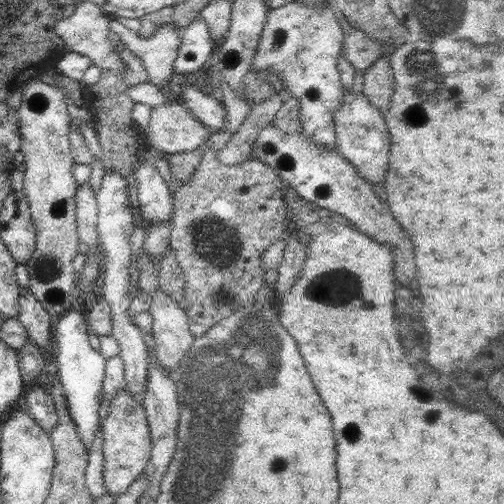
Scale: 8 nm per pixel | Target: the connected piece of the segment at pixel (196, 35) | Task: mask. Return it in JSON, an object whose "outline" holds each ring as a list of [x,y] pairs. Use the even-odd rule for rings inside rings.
{"outline":[[[198,15],[181,35],[181,42],[174,62],[176,72],[188,75],[200,73],[207,67],[207,60],[215,50],[206,19]]]}

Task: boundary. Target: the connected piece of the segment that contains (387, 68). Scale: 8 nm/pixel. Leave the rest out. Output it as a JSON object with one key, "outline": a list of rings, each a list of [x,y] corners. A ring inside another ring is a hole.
{"outline":[[[384,55],[379,59],[376,59],[376,62],[370,65],[370,69],[363,74],[364,75],[363,94],[367,97],[367,100],[370,100],[371,104],[374,104],[374,107],[382,111],[382,114],[388,111],[394,93],[393,91],[395,88],[395,79],[390,61],[388,60],[389,60],[388,55]]]}

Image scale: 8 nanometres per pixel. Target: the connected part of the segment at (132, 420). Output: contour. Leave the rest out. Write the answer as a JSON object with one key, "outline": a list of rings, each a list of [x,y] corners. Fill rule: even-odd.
{"outline":[[[120,389],[110,402],[110,411],[102,424],[103,482],[107,492],[116,497],[123,495],[136,481],[151,457],[151,434],[143,407],[128,389]]]}

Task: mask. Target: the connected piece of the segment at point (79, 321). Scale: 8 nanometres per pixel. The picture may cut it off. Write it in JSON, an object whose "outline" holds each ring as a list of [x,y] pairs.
{"outline":[[[76,303],[60,318],[52,338],[54,344],[52,357],[58,363],[57,373],[60,383],[64,387],[68,411],[70,411],[74,423],[78,425],[80,439],[86,445],[86,452],[89,454],[95,438],[95,431],[101,421],[98,416],[98,408],[101,403],[102,380],[106,374],[106,358],[102,357],[99,351],[94,350],[88,341],[91,331],[86,322],[85,312],[86,306]]]}

